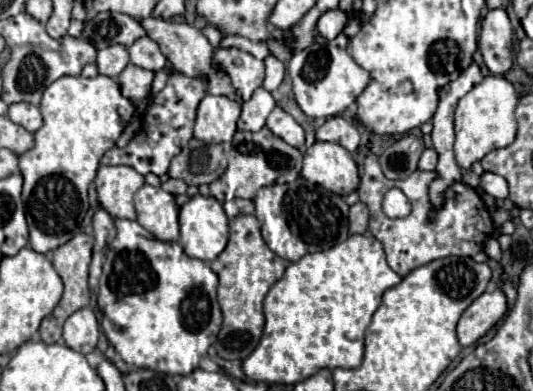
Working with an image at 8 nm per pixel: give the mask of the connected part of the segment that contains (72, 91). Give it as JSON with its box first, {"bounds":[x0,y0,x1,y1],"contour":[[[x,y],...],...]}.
{"bounds":[18,75,136,253],"contour":[[[66,75],[46,87],[40,111],[44,125],[34,133],[34,147],[18,161],[24,179],[22,201],[30,227],[30,247],[36,253],[48,253],[82,231],[80,219],[88,213],[88,187],[96,177],[98,161],[104,151],[116,145],[136,106],[122,97],[118,83],[106,75],[94,79]]]}

